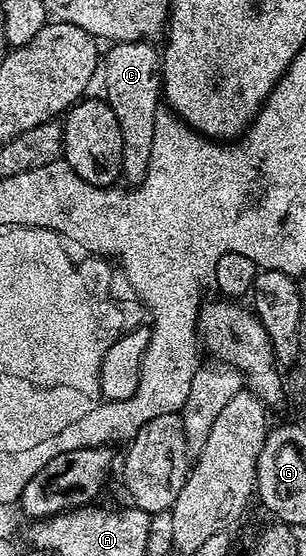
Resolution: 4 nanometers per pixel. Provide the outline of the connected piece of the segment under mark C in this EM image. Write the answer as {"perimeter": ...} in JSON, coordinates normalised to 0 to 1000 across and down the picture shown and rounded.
{"perimeter":[[[487,74],[458,77],[373,77],[353,88],[356,94],[340,94],[337,99],[337,135],[343,128],[343,165],[337,176],[353,185],[363,203],[376,203],[376,218],[389,218],[389,239],[402,246],[402,297],[395,299],[395,313],[405,327],[422,333],[444,333],[467,326],[467,318],[480,318],[480,297],[493,297],[493,254],[507,254],[507,218],[513,216],[513,201],[533,185],[533,158],[526,153],[526,138],[520,133],[520,92],[500,86],[503,79]]]}

